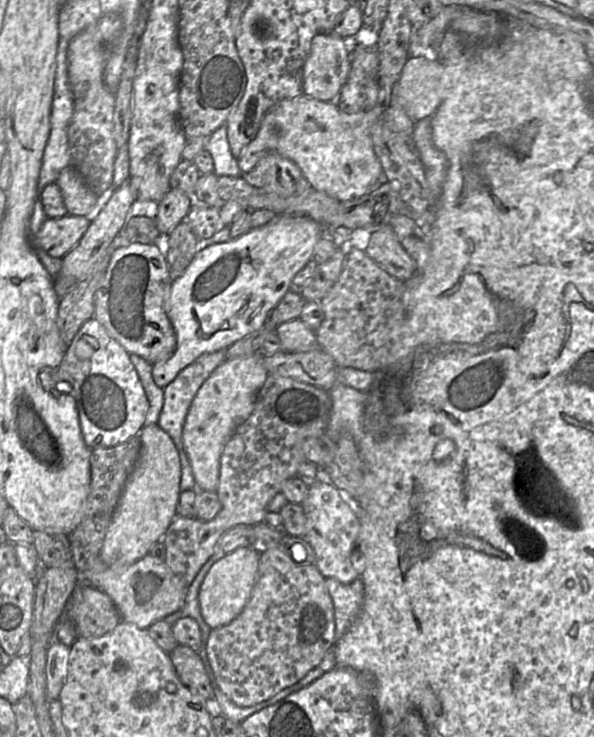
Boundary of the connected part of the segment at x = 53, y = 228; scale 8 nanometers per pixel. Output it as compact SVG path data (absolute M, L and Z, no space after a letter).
M66 215L48 218L35 235L31 235L35 249L44 250L49 256L63 258L81 240L92 221L86 216Z

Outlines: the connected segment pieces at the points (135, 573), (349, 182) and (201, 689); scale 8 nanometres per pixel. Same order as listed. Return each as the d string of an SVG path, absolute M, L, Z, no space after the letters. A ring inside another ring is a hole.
M147 554L128 567L108 566L100 558L80 573L81 581L106 593L118 608L121 619L148 629L153 623L181 610L189 586L163 560Z
M305 95L281 100L263 117L256 137L237 158L238 166L242 174L248 173L265 154L275 152L297 164L312 188L341 202L359 199L372 194L383 183L388 182L371 140L371 129L383 114L384 108L380 103L367 112L349 114L341 111L333 102L316 100Z
M178 645L169 653L169 657L181 682L193 695L206 701L212 717L223 716L213 699L212 683L200 655L187 646Z

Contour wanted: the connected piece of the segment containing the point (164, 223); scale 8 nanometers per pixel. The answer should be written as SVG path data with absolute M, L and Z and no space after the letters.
M170 189L160 201L155 225L162 234L169 234L179 223L186 219L192 203L186 193Z

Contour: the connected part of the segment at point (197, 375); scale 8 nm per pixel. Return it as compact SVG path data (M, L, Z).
M220 349L212 353L203 354L191 364L189 364L186 368L184 368L171 383L169 383L165 388L163 388L164 403L157 425L171 437L179 453L181 465L181 491L193 490L196 486L192 468L187 454L185 452L182 440L183 426L187 413L189 411L194 397L196 396L203 383L214 372L214 370L225 361L226 349Z

